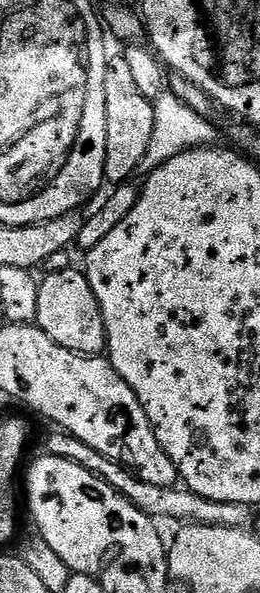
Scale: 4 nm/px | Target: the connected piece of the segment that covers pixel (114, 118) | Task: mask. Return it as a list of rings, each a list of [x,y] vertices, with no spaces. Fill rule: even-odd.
[[[123,57],[109,58],[106,65],[106,169],[104,178],[109,184],[129,182],[142,165],[146,149],[154,137],[154,102],[142,97],[129,63]]]

